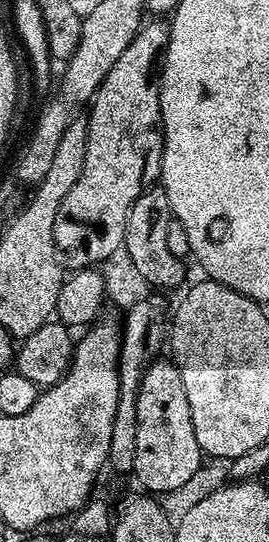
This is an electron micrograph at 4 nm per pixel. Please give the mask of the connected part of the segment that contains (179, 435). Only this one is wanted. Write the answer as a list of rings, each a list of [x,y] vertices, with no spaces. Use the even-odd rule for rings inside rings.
[[[155,359],[144,371],[140,379],[140,387],[136,399],[136,459],[132,470],[135,477],[150,495],[158,493],[174,493],[182,489],[198,473],[204,462],[204,454],[200,443],[196,443],[196,431],[192,427],[192,411],[188,407],[188,395],[184,395],[184,379],[180,379],[180,371],[173,360]]]

